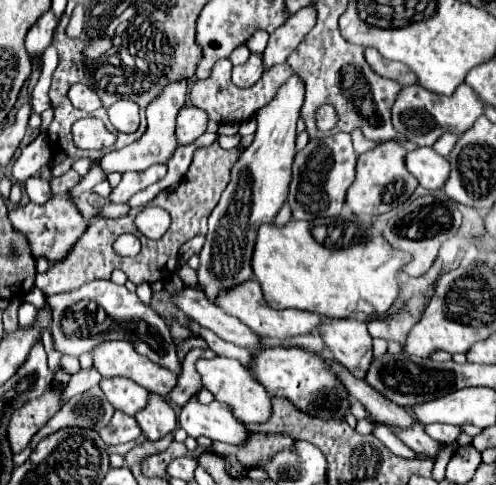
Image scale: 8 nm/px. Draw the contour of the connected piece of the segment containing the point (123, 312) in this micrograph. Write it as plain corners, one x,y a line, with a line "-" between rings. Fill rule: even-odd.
93,280
73,292
49,296
49,304
53,310
53,320
49,330
57,352
69,356
81,356
83,352
91,352
101,342
125,338
135,346
139,354
151,358
163,368
169,368
177,374
181,372
181,364
175,354
175,342
169,334
167,324
151,306
141,304
137,294
129,292
125,286
113,284
111,280

